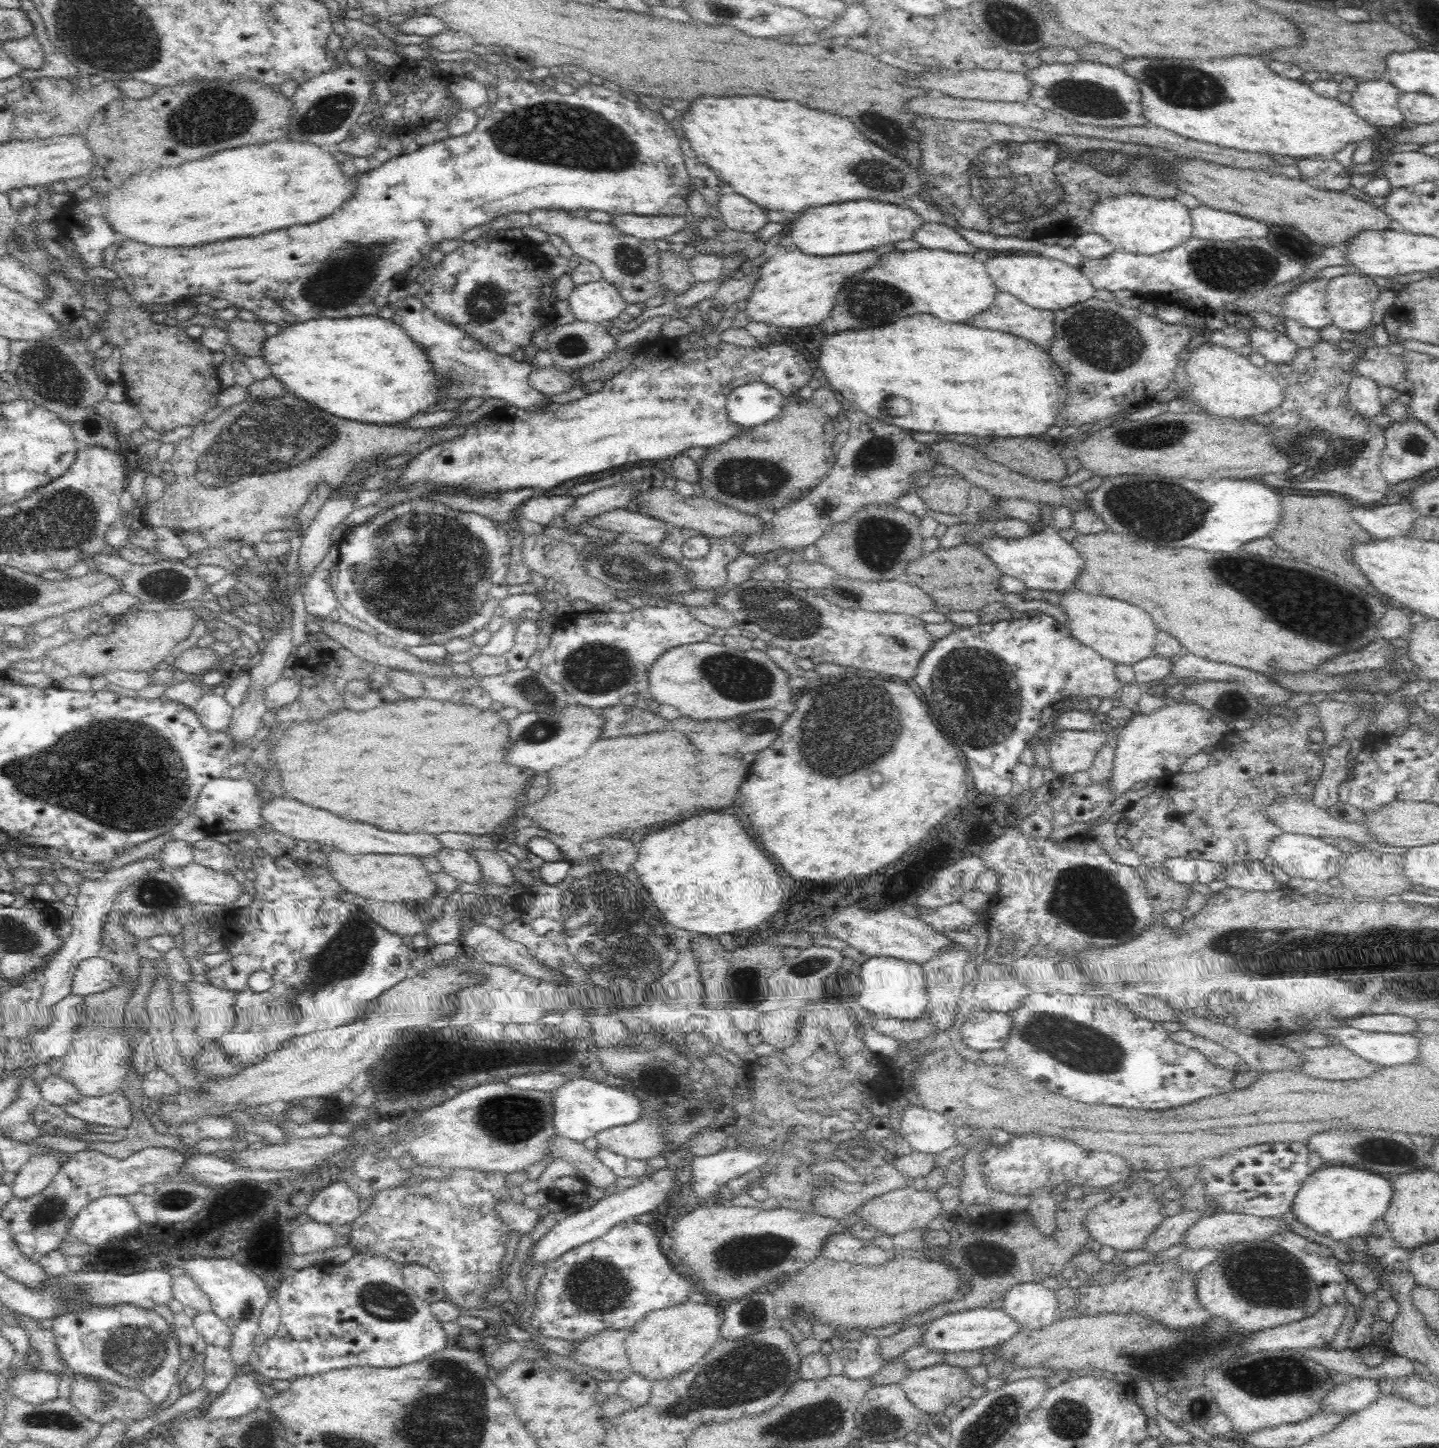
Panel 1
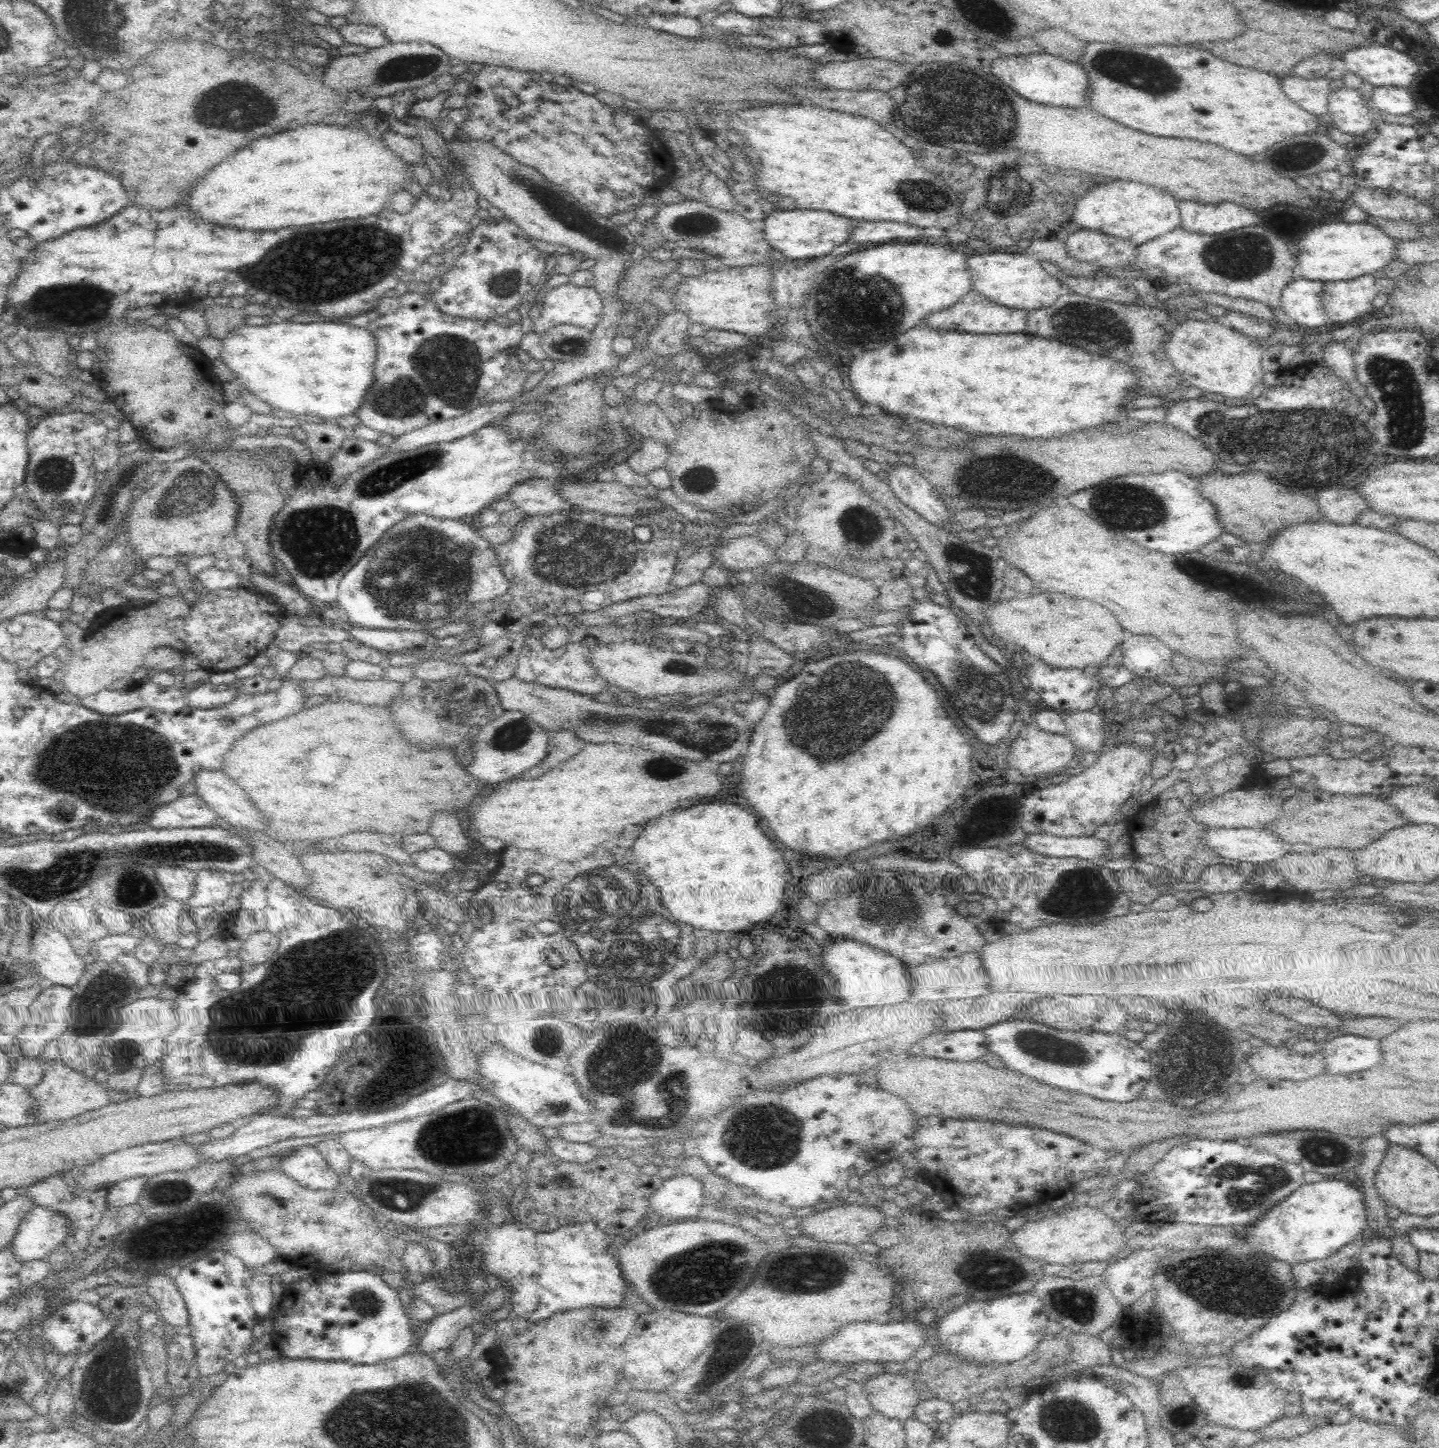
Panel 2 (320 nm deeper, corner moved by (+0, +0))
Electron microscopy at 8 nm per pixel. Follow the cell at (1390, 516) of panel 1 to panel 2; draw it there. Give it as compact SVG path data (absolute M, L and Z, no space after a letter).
M1346 488L1322 490L1314 499L1320 513L1324 515L1324 520L1336 524L1355 524L1354 520L1358 518L1358 514L1368 508L1356 491Z

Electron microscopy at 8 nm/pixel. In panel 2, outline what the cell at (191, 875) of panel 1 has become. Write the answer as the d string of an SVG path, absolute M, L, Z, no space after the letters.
M160 864L154 867L154 870L156 880L158 884L162 885L166 898L184 902L192 896L194 888L196 888L195 871L166 864Z

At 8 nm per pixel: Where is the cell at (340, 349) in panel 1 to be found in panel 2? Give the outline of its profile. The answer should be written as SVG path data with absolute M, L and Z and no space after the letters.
M275 320L263 325L244 325L231 331L223 339L220 357L243 388L260 400L266 400L270 406L290 414L314 414L306 416L311 419L335 420L356 412L364 400L364 394L372 384L372 362L376 360L376 351L375 338L363 327L344 326L335 320L308 324Z

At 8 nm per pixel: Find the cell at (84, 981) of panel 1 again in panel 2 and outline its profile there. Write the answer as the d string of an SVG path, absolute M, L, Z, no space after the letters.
M38 924L34 928L32 940L29 942L28 958L37 966L38 972L48 980L51 985L59 984L60 986L74 987L79 978L85 973L84 962L82 957L74 953L66 936L58 932L52 924Z

